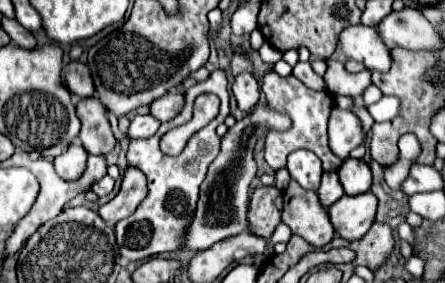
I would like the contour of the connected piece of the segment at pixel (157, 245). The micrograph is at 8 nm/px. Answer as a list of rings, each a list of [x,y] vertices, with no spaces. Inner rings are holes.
[[[218,69],[218,71],[210,73],[210,77],[206,81],[196,83],[194,87],[190,87],[184,93],[184,97],[186,97],[184,109],[172,121],[162,123],[154,137],[142,139],[142,141],[130,141],[130,149],[128,149],[126,159],[128,159],[128,165],[138,167],[146,175],[146,179],[148,179],[148,195],[146,195],[146,199],[138,205],[138,209],[130,217],[118,221],[118,225],[116,225],[116,241],[118,241],[118,249],[120,249],[122,257],[126,257],[130,261],[140,261],[140,259],[164,253],[164,251],[178,251],[180,245],[184,243],[184,235],[186,235],[186,231],[188,231],[188,227],[190,227],[190,223],[194,219],[200,183],[206,177],[208,165],[220,153],[220,137],[216,135],[216,127],[220,123],[224,123],[224,119],[230,113],[226,83],[228,81],[226,81],[224,71]],[[200,93],[214,93],[214,95],[220,97],[222,105],[220,105],[218,117],[214,121],[210,121],[204,129],[194,133],[194,137],[190,137],[190,141],[188,141],[188,145],[186,145],[182,155],[166,157],[160,151],[160,147],[158,147],[160,137],[166,131],[170,131],[172,127],[178,127],[180,123],[188,121],[186,119],[186,107],[190,107]]]

